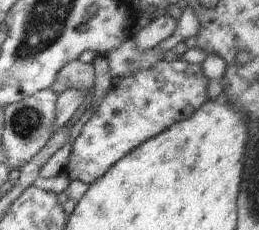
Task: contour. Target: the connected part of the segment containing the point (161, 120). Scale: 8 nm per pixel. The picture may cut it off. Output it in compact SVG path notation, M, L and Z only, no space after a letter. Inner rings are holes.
M182 58L170 62L157 61L151 68L143 69L142 72L131 74L118 81L103 98L97 111L84 124L79 136L73 141L68 157L69 162L64 172L67 179L70 183L81 181L87 185L93 185L99 177L103 177L115 163L121 161L125 155L131 153L141 143L167 131L173 123L189 119L207 101L207 85L210 81L203 74L200 64L191 64Z

